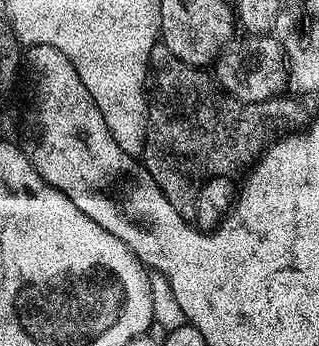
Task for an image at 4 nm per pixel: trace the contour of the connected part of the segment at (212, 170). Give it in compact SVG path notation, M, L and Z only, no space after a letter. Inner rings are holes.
M159 42L154 45L150 55L146 88L146 141L140 157L148 174L152 174L156 186L160 186L168 202L176 206L176 214L191 222L196 221L196 198L205 181L214 176L233 177L237 168L249 169L267 147L266 132L289 133L299 127L298 119L302 116L302 108L297 104L297 99L275 98L255 104L244 104L221 90L215 90L213 87L210 89L205 78L198 72L201 71L197 67L180 62L180 58L176 58L176 54L172 54L166 44Z

